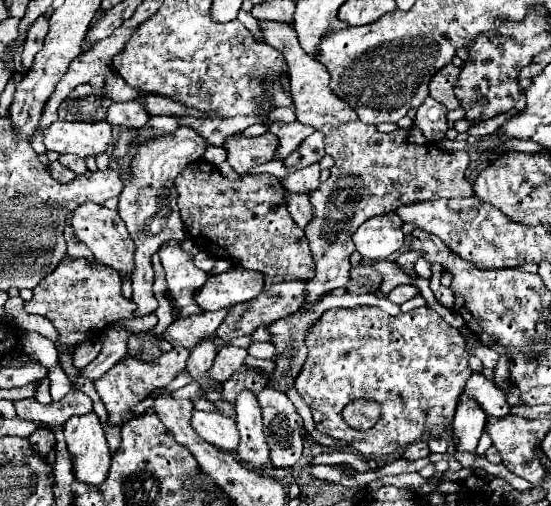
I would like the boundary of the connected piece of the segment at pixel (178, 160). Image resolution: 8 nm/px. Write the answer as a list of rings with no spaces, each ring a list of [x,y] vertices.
[[[181,127],[175,133],[169,133],[165,137],[147,141],[139,145],[139,155],[131,163],[131,177],[125,183],[125,189],[119,195],[119,215],[127,225],[129,235],[133,235],[133,241],[137,245],[135,261],[137,271],[133,273],[133,301],[137,303],[135,317],[151,315],[159,307],[155,293],[153,293],[153,277],[155,271],[151,267],[151,255],[165,243],[167,239],[189,239],[189,233],[185,231],[185,225],[179,217],[177,207],[177,189],[175,189],[175,177],[193,161],[201,159],[205,153],[205,139],[199,137],[191,127]]]

